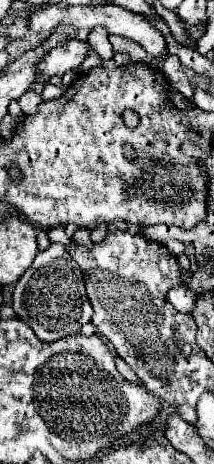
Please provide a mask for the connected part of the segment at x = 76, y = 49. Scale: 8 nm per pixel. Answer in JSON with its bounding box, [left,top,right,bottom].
[36,39,90,85]

